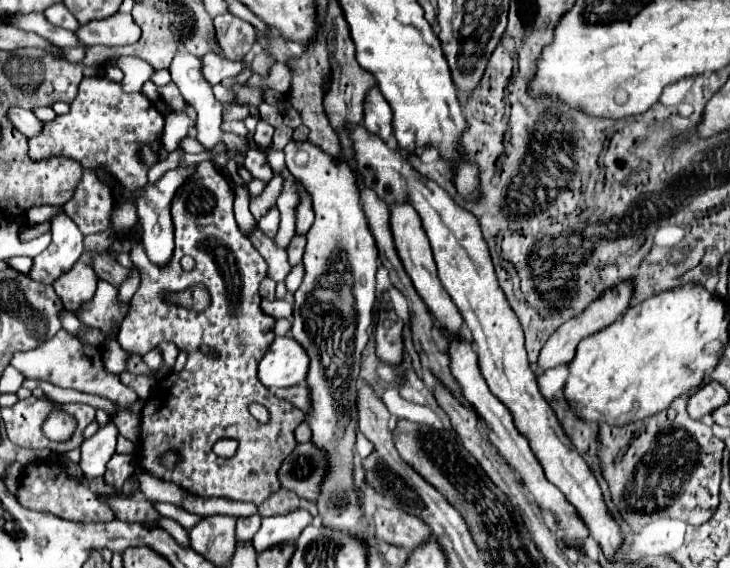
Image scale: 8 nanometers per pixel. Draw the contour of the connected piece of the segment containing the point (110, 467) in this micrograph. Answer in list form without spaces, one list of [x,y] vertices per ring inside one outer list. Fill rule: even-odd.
[[[114,454],[114,456],[108,460],[108,464],[106,464],[104,480],[106,480],[108,484],[116,486],[116,490],[118,490],[118,488],[122,488],[124,480],[134,474],[134,468],[136,468],[134,456],[130,456],[130,454]]]

